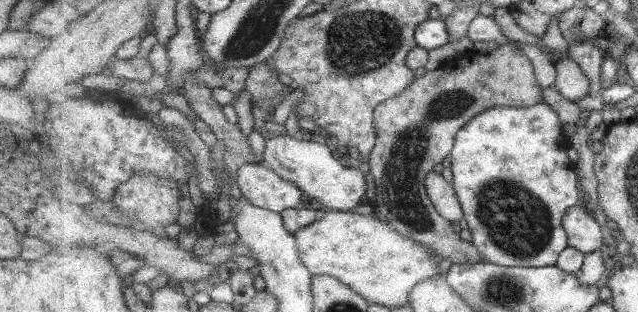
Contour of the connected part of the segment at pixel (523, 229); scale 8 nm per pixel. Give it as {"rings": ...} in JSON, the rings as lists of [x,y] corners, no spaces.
{"rings":[[[545,102],[538,103],[531,107],[511,107],[497,106],[490,110],[485,110],[483,115],[479,114],[463,131],[456,137],[454,151],[452,152],[451,171],[453,174],[453,188],[455,188],[459,202],[463,207],[464,219],[468,223],[469,230],[472,232],[472,243],[482,253],[487,262],[496,263],[507,267],[545,267],[557,266],[560,255],[570,246],[566,228],[563,225],[563,219],[571,207],[579,204],[581,191],[579,191],[579,179],[577,169],[567,150],[569,149],[569,140],[561,131],[559,114],[551,109]]]}

